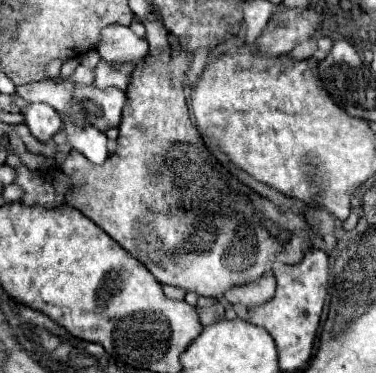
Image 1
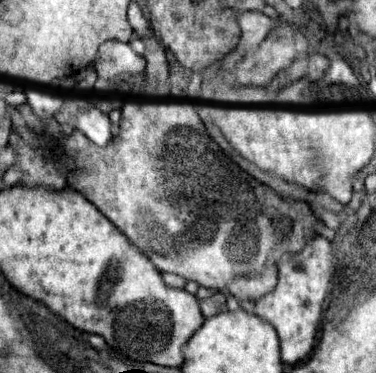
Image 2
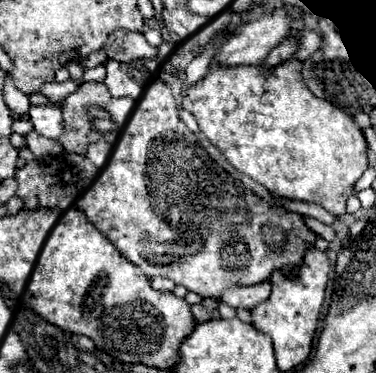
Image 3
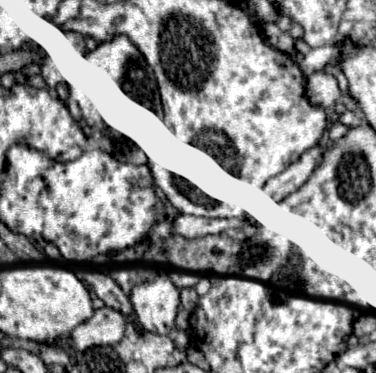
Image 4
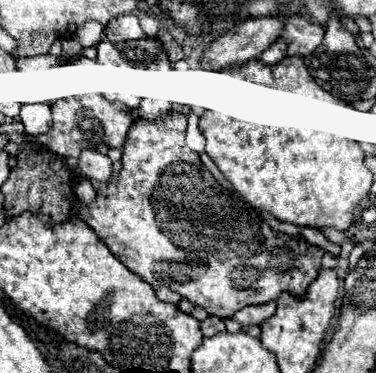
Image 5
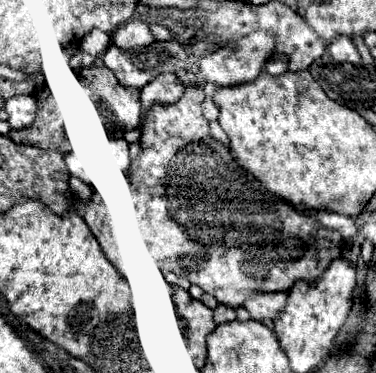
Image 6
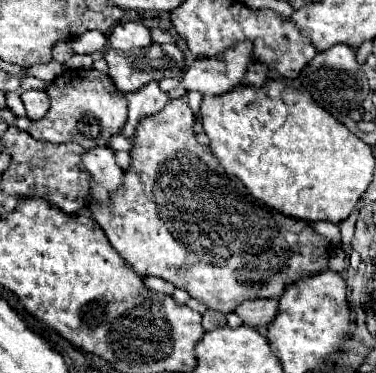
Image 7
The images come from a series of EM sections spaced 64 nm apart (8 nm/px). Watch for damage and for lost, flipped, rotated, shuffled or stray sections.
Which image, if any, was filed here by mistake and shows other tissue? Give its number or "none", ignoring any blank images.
4

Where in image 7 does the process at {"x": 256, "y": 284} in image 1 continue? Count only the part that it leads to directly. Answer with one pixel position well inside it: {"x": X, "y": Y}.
{"x": 255, "y": 312}

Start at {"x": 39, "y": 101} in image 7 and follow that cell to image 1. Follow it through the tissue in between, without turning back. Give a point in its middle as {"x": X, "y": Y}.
{"x": 45, "y": 122}

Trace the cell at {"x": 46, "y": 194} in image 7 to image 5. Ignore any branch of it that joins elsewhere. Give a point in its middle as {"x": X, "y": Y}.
{"x": 43, "y": 182}

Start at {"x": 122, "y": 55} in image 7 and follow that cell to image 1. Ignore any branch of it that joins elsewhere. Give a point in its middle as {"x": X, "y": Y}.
{"x": 105, "y": 76}

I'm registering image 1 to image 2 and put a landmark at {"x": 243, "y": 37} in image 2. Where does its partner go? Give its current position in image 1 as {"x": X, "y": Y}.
{"x": 245, "y": 23}

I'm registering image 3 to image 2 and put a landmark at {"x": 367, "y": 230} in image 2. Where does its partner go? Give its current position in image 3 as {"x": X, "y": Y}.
{"x": 360, "y": 241}

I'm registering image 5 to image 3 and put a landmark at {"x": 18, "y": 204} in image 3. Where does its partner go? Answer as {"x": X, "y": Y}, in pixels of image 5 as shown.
{"x": 8, "y": 210}

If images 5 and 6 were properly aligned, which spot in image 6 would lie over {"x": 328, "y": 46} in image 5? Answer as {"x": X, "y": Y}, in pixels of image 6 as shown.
{"x": 333, "y": 55}

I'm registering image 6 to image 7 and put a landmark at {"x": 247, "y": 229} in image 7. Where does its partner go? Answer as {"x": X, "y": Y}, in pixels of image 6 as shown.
{"x": 256, "y": 226}

